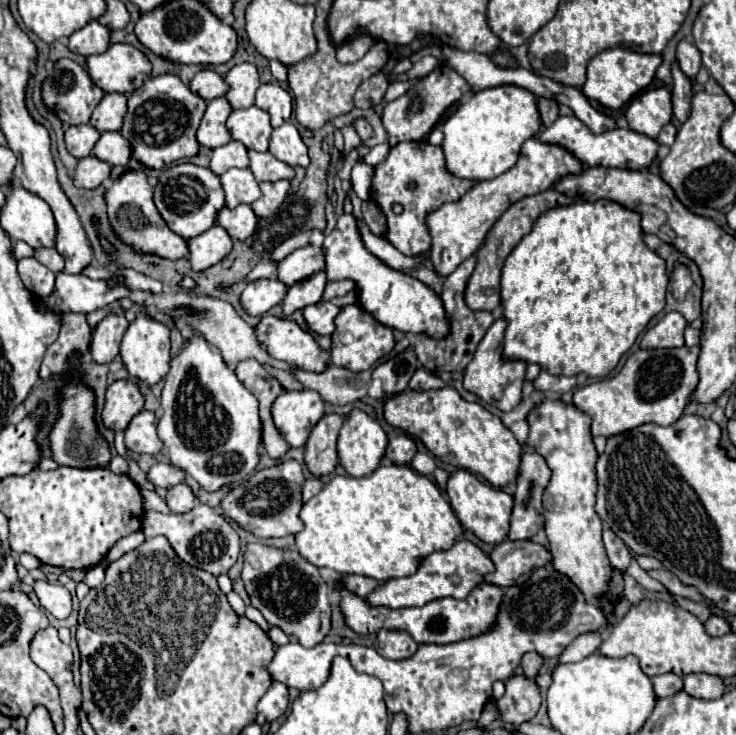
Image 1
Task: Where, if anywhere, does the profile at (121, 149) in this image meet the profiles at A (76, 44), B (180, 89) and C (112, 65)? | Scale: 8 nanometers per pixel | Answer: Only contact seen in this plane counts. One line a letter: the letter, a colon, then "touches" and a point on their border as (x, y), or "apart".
A: apart
B: touches (128, 140)
C: apart

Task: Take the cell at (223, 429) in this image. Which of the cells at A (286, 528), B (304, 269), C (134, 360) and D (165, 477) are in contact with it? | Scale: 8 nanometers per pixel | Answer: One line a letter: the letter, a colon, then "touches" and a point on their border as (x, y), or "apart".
A: touches (246, 479)
B: apart
C: touches (169, 367)
D: touches (179, 467)

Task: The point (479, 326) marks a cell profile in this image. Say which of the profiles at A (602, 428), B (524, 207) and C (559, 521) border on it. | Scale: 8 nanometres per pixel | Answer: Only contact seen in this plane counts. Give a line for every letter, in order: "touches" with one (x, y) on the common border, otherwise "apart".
A: apart
B: touches (465, 290)
C: apart

